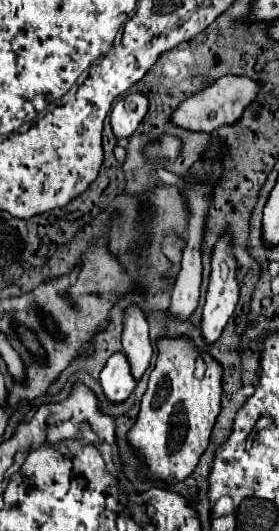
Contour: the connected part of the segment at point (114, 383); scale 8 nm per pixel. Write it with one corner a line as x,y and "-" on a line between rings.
120,351
108,359
106,367
100,373
100,385
106,393
106,397
112,401
124,401
134,391
136,383
138,381
132,375
130,363
128,363
126,355

